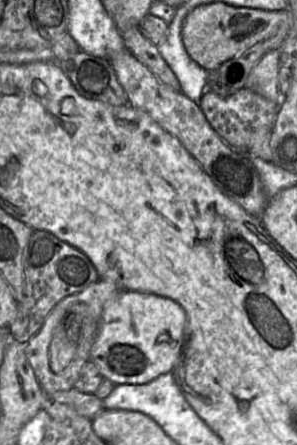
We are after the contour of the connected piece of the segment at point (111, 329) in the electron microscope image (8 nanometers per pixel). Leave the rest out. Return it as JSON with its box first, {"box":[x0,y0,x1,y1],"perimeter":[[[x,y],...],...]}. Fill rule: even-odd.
{"box":[91,290,186,385],"perimeter":[[[119,290],[103,309],[97,337],[91,348],[91,360],[103,376],[116,385],[148,383],[174,371],[184,344],[186,323],[185,310],[173,299],[153,293]]]}

